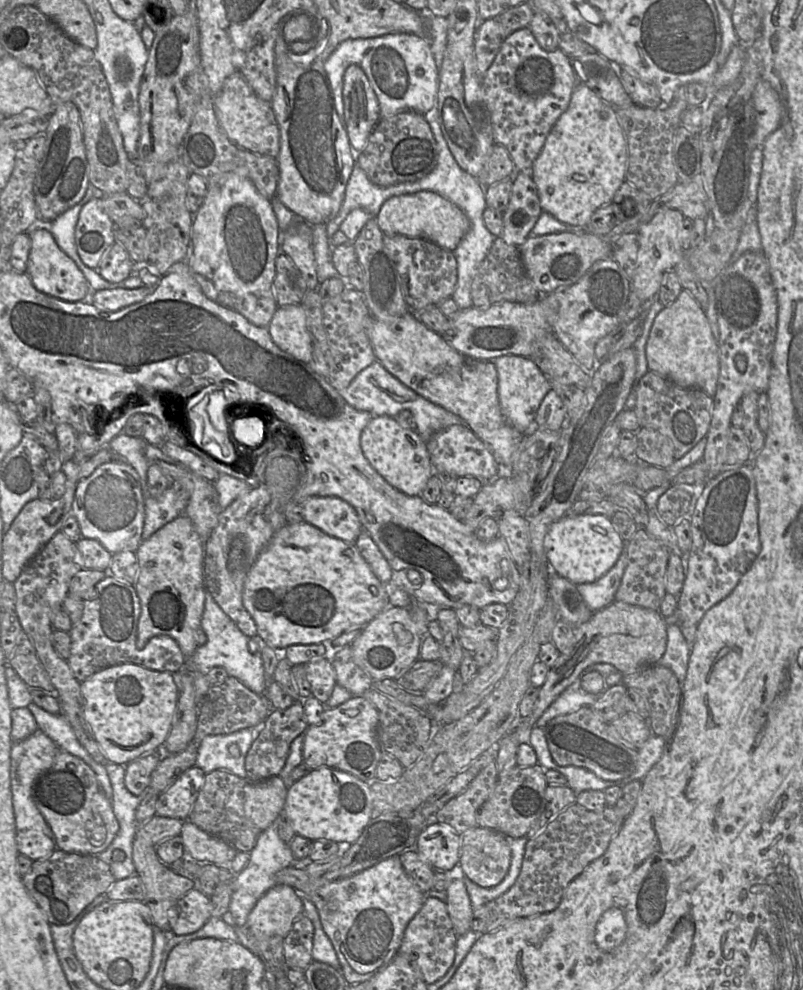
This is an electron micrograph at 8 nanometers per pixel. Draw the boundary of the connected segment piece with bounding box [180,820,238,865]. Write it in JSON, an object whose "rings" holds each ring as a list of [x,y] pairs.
{"rings":[[[189,820],[183,821],[180,837],[186,856],[199,862],[229,865],[238,852],[226,841],[208,834]]]}

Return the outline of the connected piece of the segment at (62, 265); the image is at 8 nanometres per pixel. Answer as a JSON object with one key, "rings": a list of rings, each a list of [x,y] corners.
{"rings":[[[44,229],[29,233],[31,249],[26,273],[31,278],[34,287],[49,296],[68,302],[89,301],[90,286],[76,263],[56,243],[53,235]]]}

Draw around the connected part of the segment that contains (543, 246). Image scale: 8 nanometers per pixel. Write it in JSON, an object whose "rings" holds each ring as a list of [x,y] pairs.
{"rings":[[[562,232],[543,236],[530,235],[519,247],[519,251],[528,276],[536,289],[544,294],[577,283],[595,262],[612,258],[611,244],[591,233]]]}

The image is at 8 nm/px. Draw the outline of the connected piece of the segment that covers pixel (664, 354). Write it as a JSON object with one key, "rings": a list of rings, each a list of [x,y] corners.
{"rings":[[[683,289],[678,298],[664,307],[654,319],[645,354],[650,371],[669,378],[683,389],[699,388],[712,398],[715,395],[720,372],[718,342],[713,336],[705,312],[687,290]]]}

